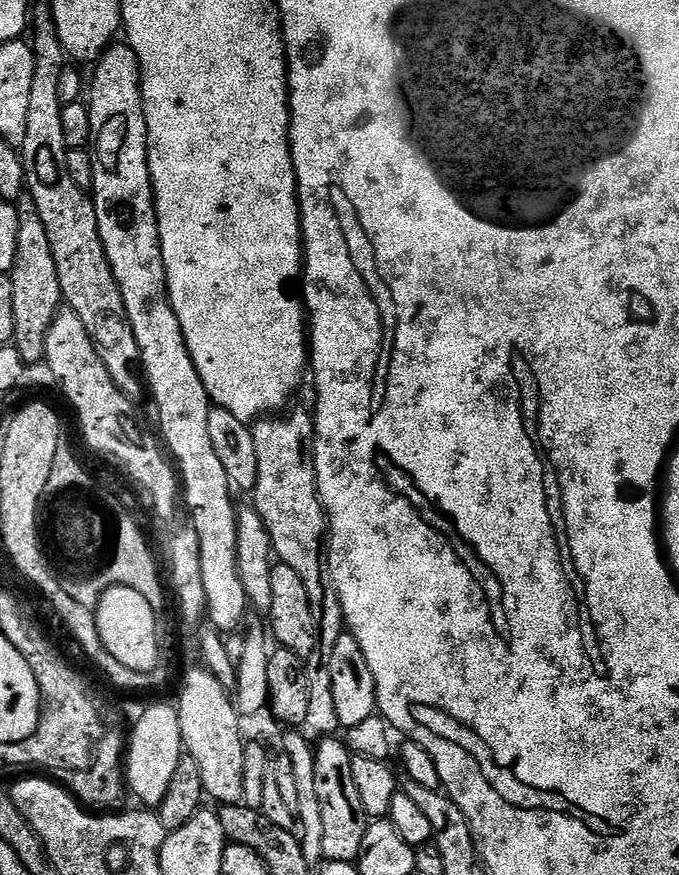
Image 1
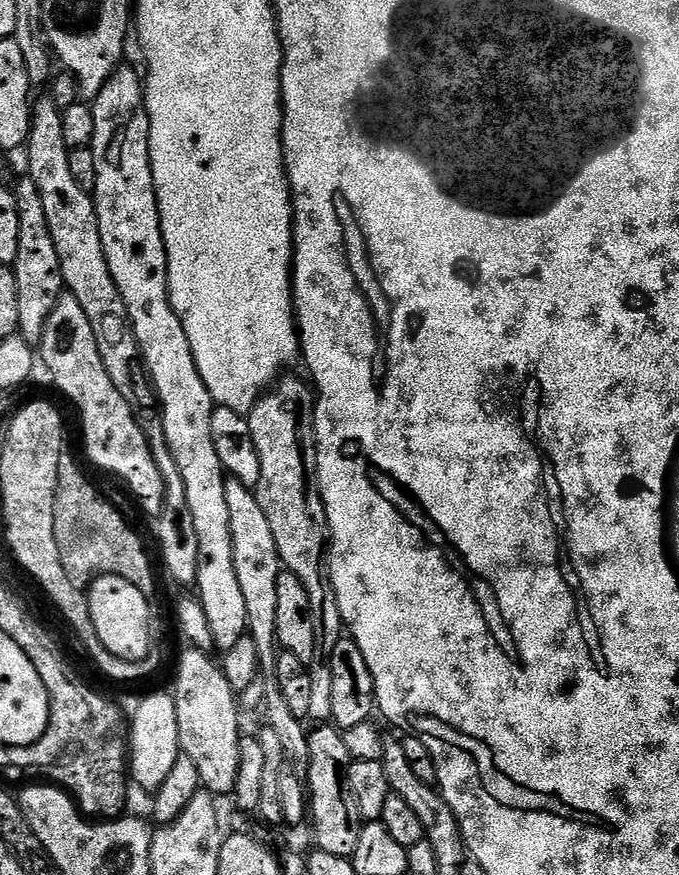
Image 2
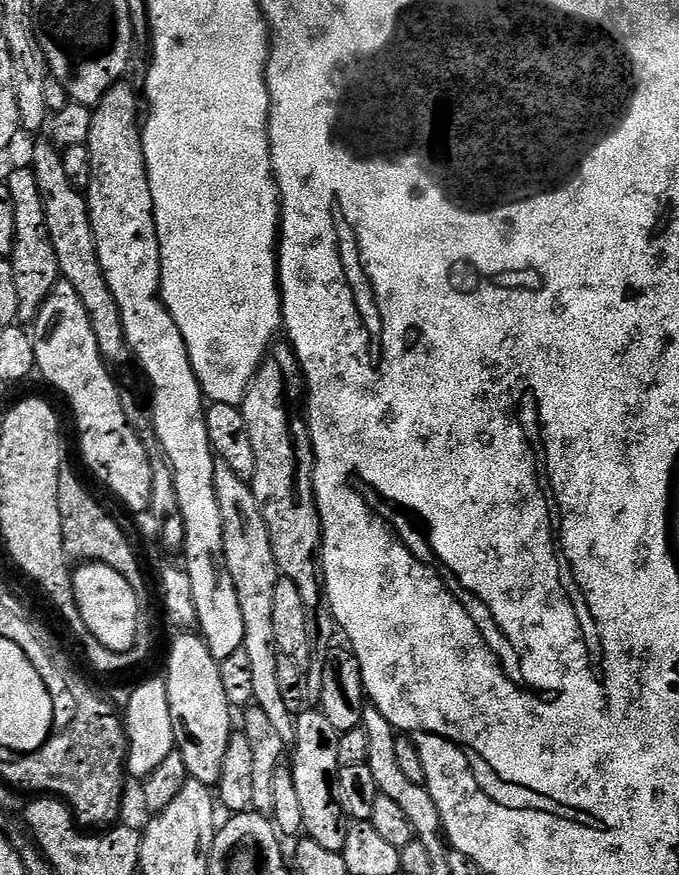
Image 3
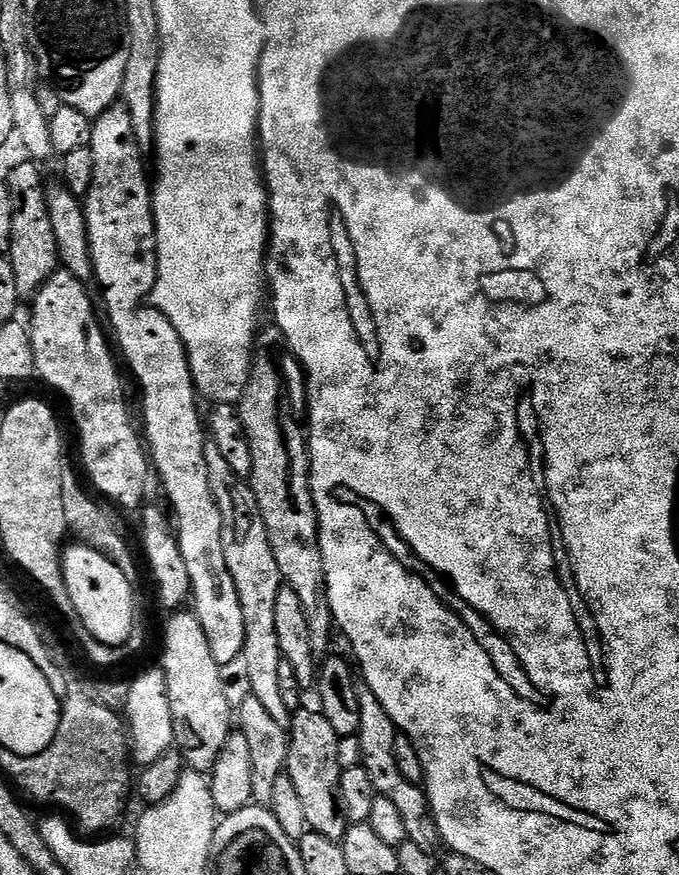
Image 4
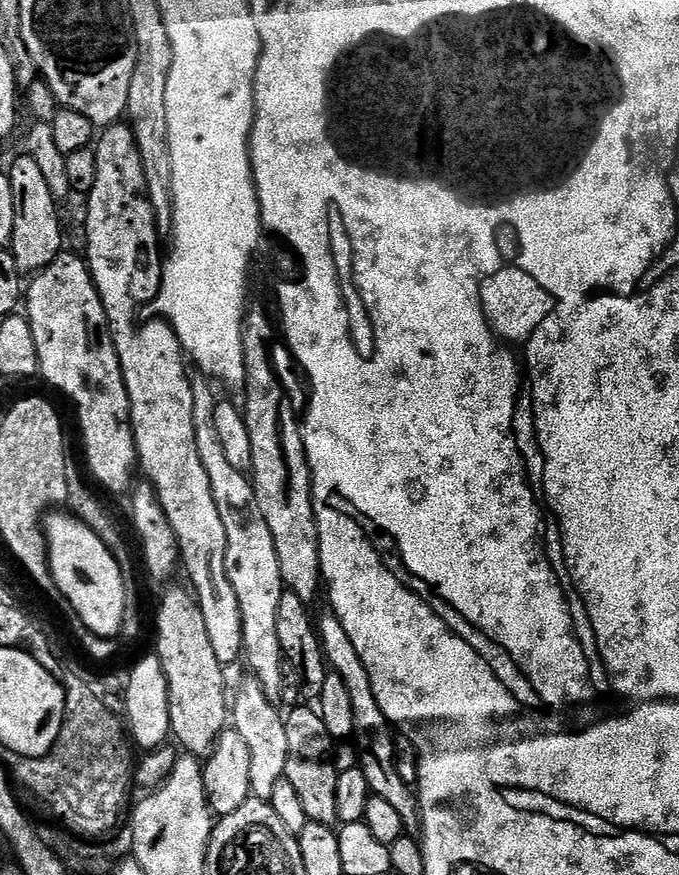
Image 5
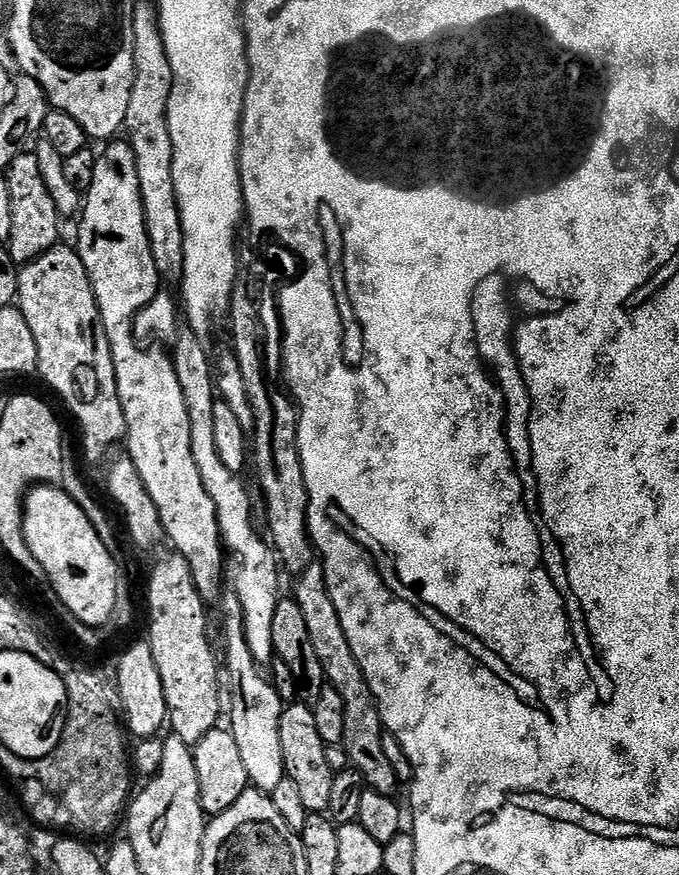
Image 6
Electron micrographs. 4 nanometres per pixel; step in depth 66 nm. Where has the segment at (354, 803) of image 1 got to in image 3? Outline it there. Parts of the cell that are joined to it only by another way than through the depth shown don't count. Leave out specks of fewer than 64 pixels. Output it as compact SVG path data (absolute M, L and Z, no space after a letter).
M305 710L296 716L294 742L290 746L290 767L294 774L294 787L298 789L298 799L302 805L302 822L307 839L326 846L326 850L343 852L350 821L342 806L342 790L338 786L340 763L338 762L338 742L340 733L326 714L319 710Z

